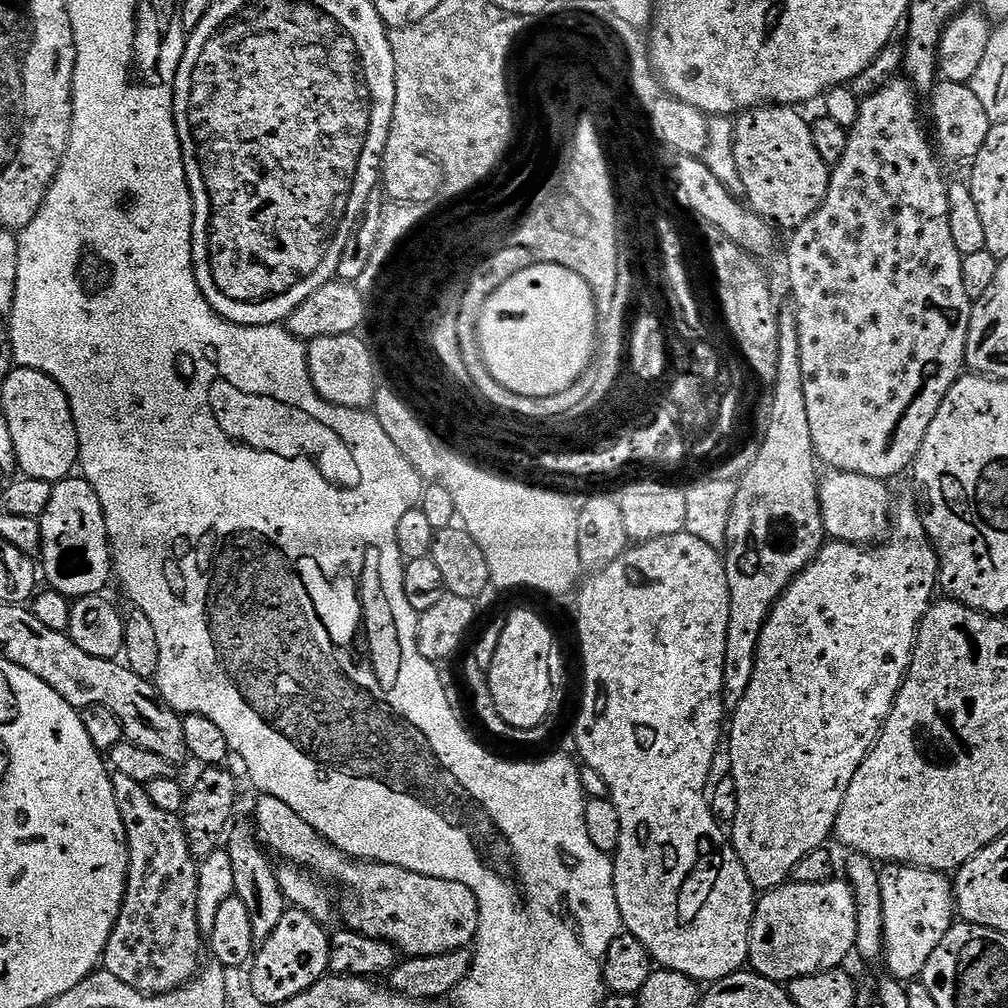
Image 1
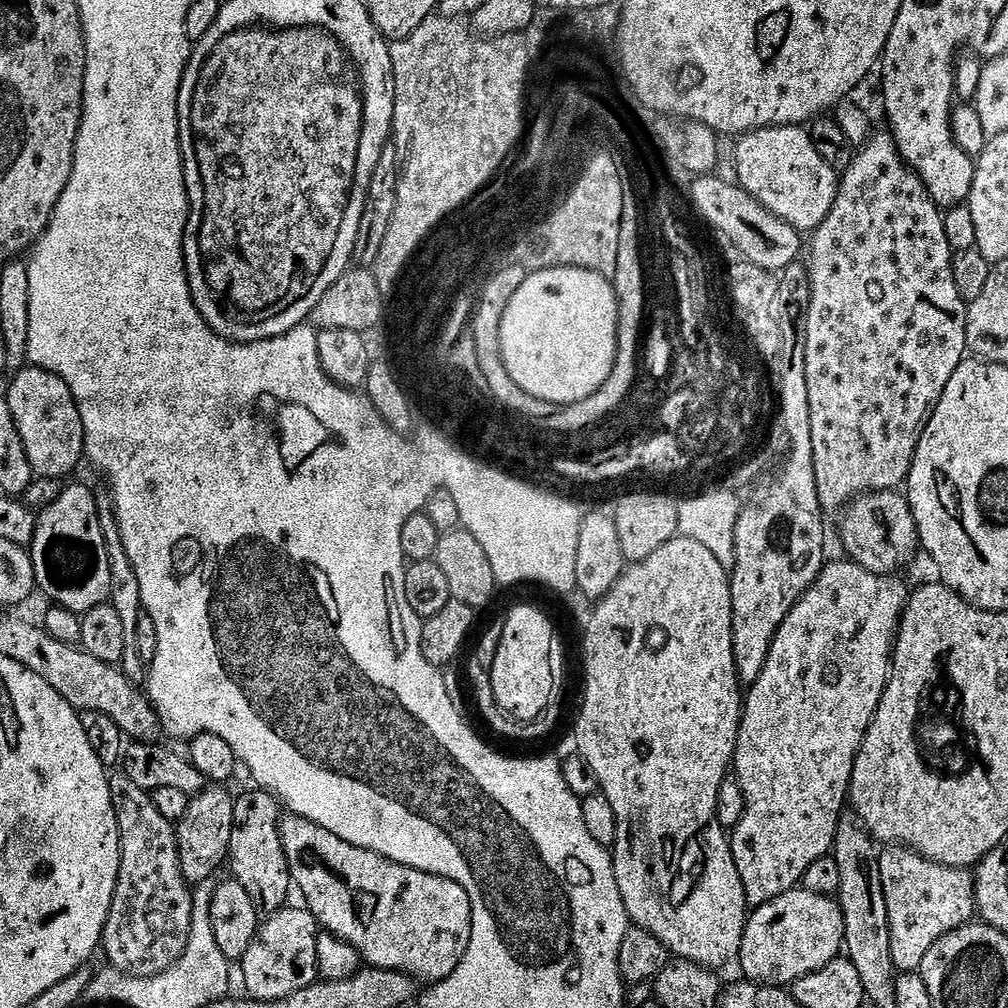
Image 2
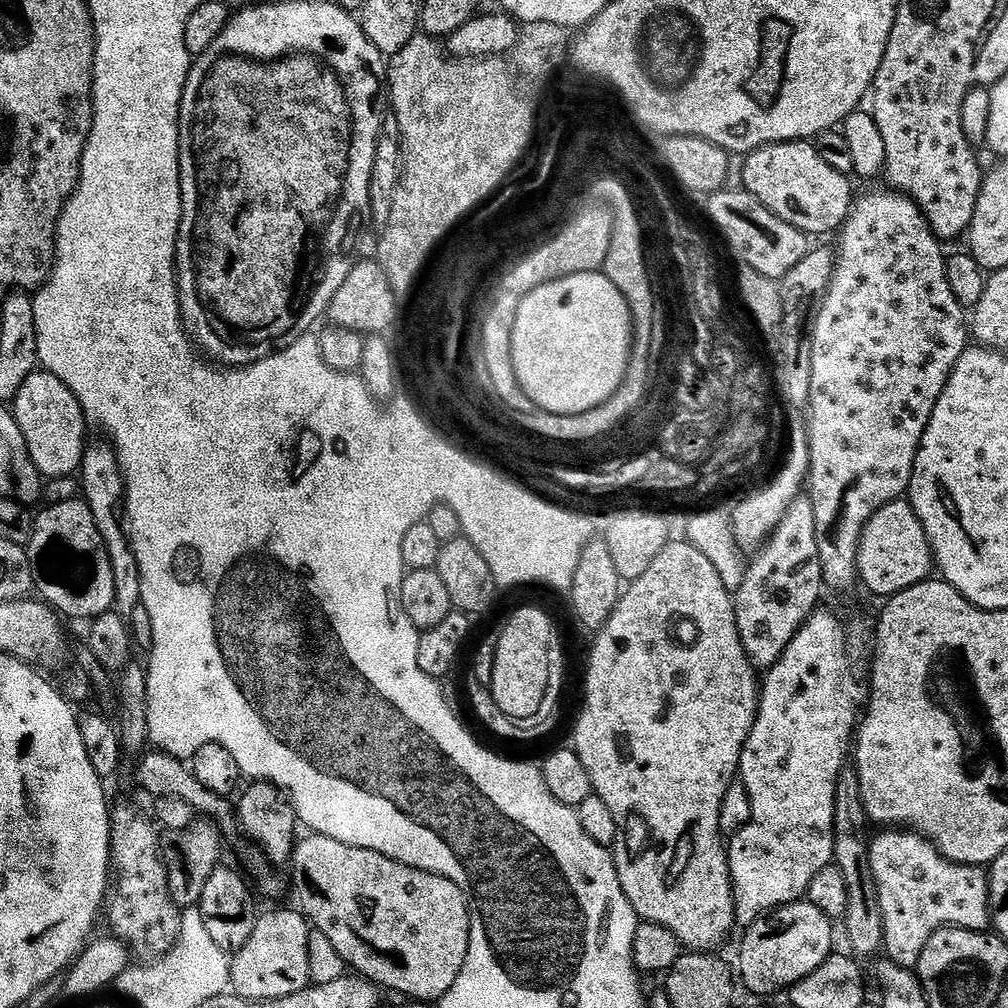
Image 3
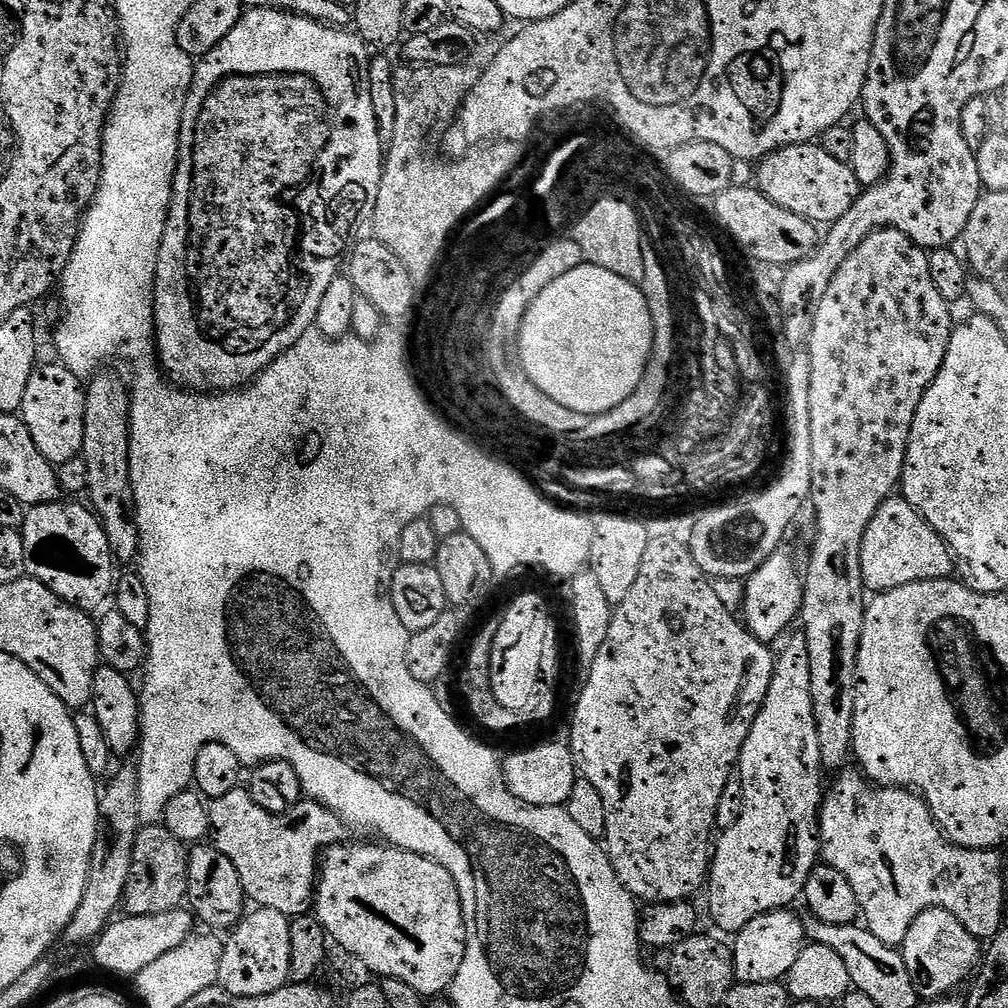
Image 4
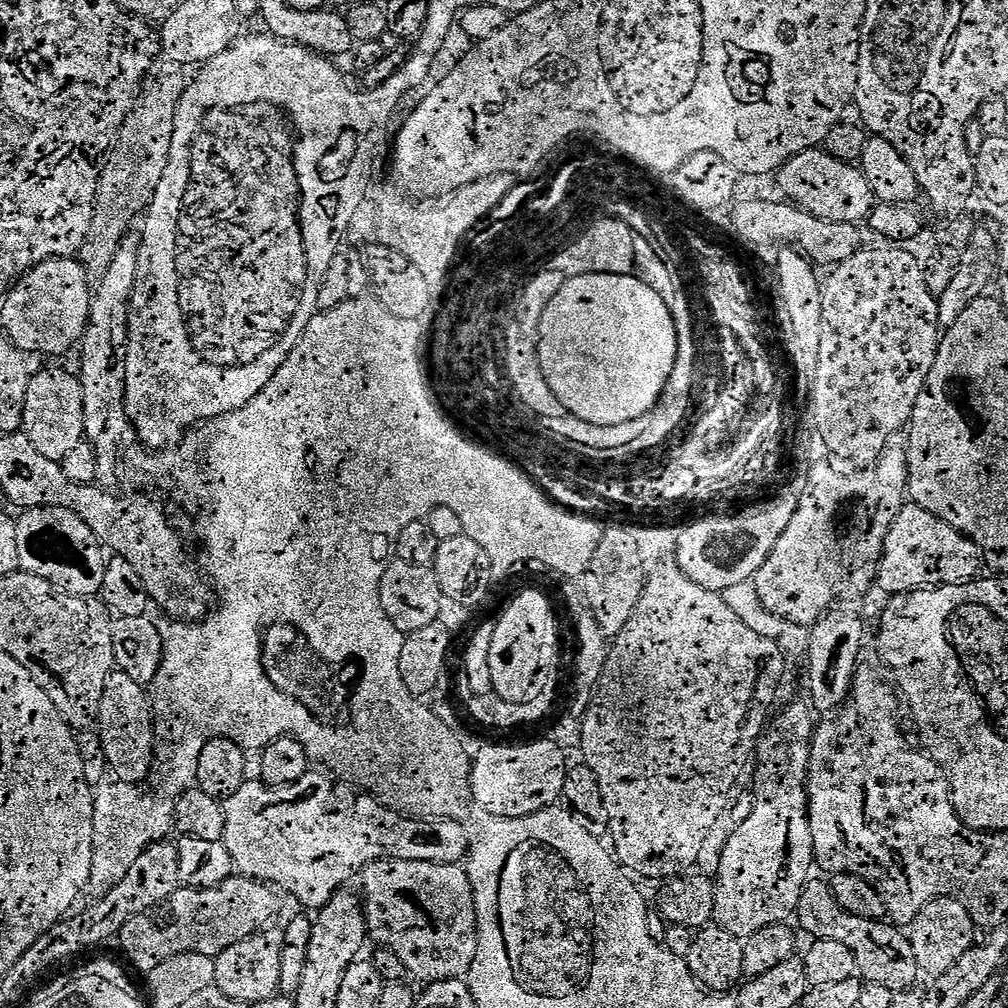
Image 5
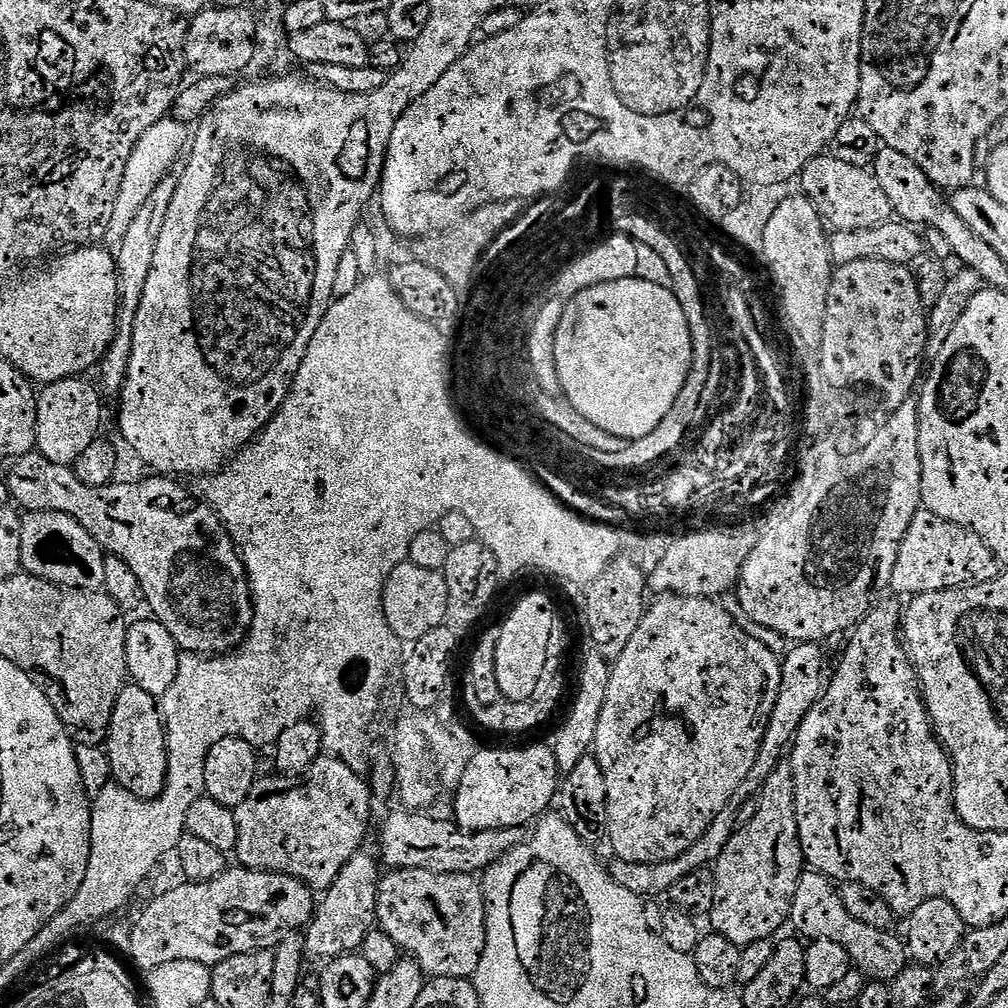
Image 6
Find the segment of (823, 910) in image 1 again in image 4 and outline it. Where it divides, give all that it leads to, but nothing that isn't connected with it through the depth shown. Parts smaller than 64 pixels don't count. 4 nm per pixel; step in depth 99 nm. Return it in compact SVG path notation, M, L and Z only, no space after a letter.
M777 910L775 912L763 912L758 918L754 918L743 928L735 933L736 944L731 945L732 965L736 967L736 980L739 983L762 983L764 981L783 981L787 977L790 966L796 960L806 943L806 924L802 919L792 913L792 910Z

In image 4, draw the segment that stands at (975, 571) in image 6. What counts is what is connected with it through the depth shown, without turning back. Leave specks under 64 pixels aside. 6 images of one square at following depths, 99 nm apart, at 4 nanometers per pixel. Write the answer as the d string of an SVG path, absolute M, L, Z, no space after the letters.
M893 494L881 504L860 543L860 569L869 593L889 592L915 580L947 580L954 572L954 557L943 538L924 521L903 495Z

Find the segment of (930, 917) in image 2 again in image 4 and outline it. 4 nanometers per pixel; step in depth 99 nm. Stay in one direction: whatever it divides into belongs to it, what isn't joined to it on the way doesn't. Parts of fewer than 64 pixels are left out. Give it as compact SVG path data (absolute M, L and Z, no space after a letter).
M863 775L844 776L832 788L829 794L818 808L818 824L820 820L820 852L823 863L829 864L830 867L838 869L842 874L846 874L848 881L854 886L854 894L860 903L860 911L862 913L863 923L874 934L874 938L882 938L882 942L893 946L903 945L904 931L907 930L914 918L918 914L922 914L925 908L944 908L950 914L954 914L954 918L958 918L958 922L962 922L962 926L966 926L966 930L970 930L970 934L981 942L991 941L992 937L1000 933L1000 929L1005 927L1004 920L1004 864L1000 861L1000 852L996 850L985 850L982 848L960 848L959 845L953 844L947 836L940 830L940 825L936 823L936 819L932 817L932 811L924 803L923 799L915 791L906 788L882 788L869 782Z

